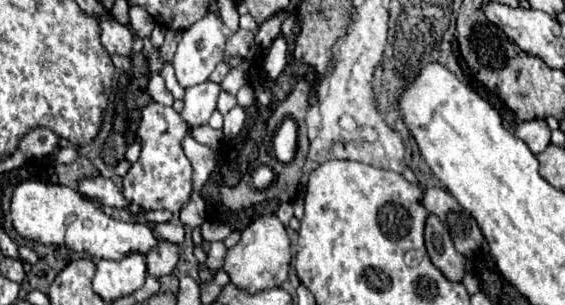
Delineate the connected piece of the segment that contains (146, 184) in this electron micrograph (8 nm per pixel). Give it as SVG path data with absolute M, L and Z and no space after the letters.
M149 102L141 110L141 120L137 128L137 140L141 144L141 156L131 164L129 172L123 176L123 196L131 204L145 210L169 210L179 212L189 200L193 188L193 166L183 152L183 140L191 134L189 124L181 120L181 114L173 106L163 106Z

